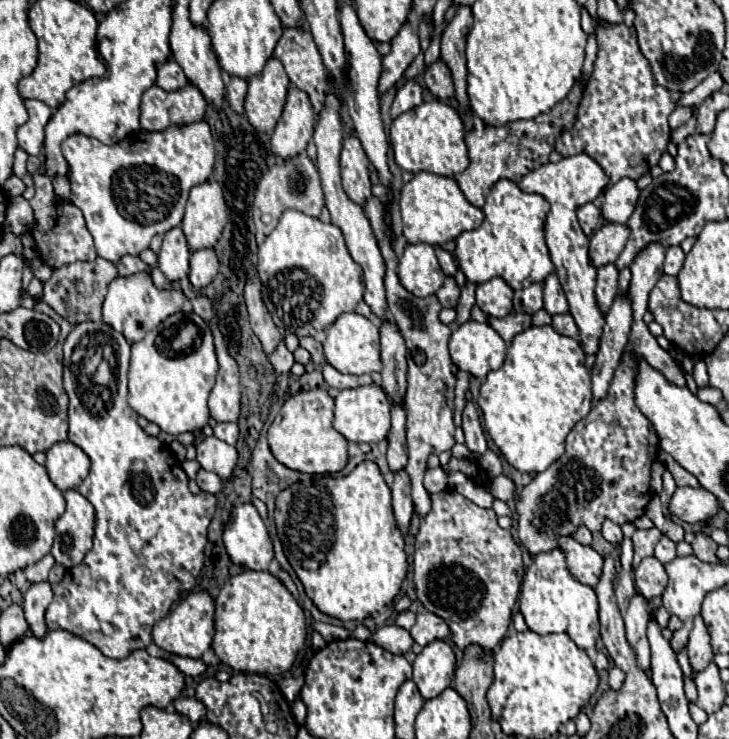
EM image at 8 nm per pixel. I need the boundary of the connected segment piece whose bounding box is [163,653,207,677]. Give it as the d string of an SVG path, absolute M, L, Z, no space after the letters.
M163 655L165 659L169 659L177 669L181 669L183 675L191 675L191 677L197 677L197 675L203 675L207 671L207 665L201 661L201 659L189 659L189 657L179 657L179 655Z

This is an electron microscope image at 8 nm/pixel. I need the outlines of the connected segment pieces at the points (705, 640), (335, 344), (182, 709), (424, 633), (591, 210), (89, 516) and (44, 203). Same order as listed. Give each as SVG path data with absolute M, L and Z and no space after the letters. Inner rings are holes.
M701 615L695 617L695 625L689 633L687 653L689 653L689 663L691 663L693 673L705 671L707 665L713 661L713 649L709 645L709 633L707 633L707 627L705 627Z
M343 313L327 329L327 339L323 343L323 353L325 353L325 361L331 367L335 367L339 373L347 373L347 375L379 373L381 371L379 327L359 313Z
M179 697L179 699L175 699L173 707L175 707L177 713L185 715L191 723L201 723L201 721L205 719L205 707L203 707L203 703L199 703L197 699Z
M423 611L423 613L417 613L417 621L409 633L411 633L415 643L425 647L425 645L433 643L435 639L449 637L449 627L441 617L433 615L429 611Z
M585 203L583 207L579 207L577 217L579 217L579 225L587 237L591 237L593 231L601 225L601 211L595 203Z
M69 489L63 495L67 501L67 511L55 525L57 533L51 555L59 565L71 569L79 565L85 553L91 549L95 511L93 505L75 489Z
M33 173L35 179L35 197L29 201L33 211L35 211L35 223L31 229L31 237L35 241L35 249L39 257L49 265L51 269L59 269L63 265L75 263L75 261L95 261L95 245L93 237L85 225L83 213L79 207L75 207L71 201L57 201L53 193L51 179L41 173Z

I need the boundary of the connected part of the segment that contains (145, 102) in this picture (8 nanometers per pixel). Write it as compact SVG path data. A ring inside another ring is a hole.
M193 85L169 93L161 87L151 87L141 99L141 129L165 131L171 125L189 125L203 121L207 103Z

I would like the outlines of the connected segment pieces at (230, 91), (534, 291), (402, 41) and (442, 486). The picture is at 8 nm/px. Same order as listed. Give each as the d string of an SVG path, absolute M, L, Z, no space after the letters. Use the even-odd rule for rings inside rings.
M233 77L227 85L227 103L235 113L243 113L243 103L245 103L245 93L247 93L247 81Z
M533 283L527 289L515 291L513 309L515 313L537 313L543 307L543 285Z
M405 23L399 35L391 41L391 53L383 57L383 71L379 77L379 93L389 91L411 65L415 55L419 55L419 39L411 31L411 25Z
M441 467L429 469L425 473L425 489L433 495L433 493L441 493L447 489L447 473Z

